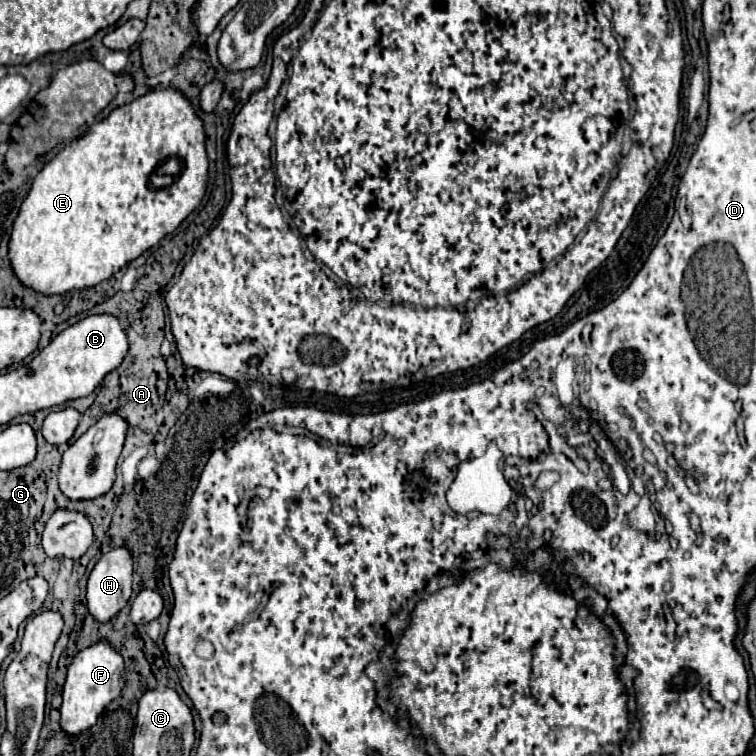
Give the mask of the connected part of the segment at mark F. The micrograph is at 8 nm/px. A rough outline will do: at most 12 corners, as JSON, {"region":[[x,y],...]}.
{"region":[[101,639],[67,671],[61,729],[79,735],[123,689],[123,657]]}

